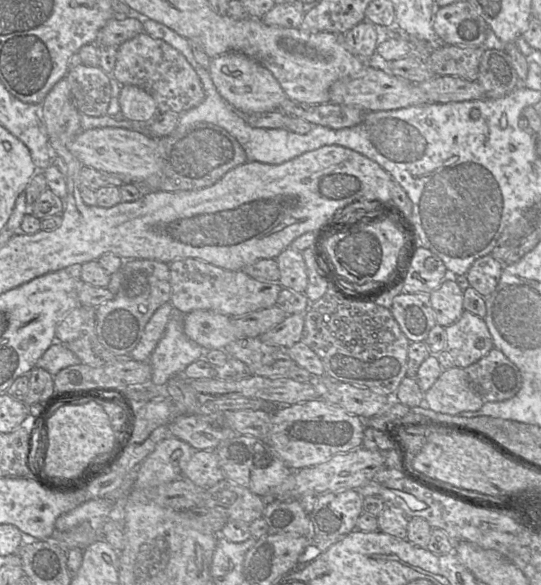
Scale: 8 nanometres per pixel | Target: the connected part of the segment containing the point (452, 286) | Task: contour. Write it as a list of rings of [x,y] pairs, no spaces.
[[[444,279],[429,293],[430,302],[435,312],[436,323],[447,327],[457,321],[465,310],[463,307],[463,290],[456,281]]]

